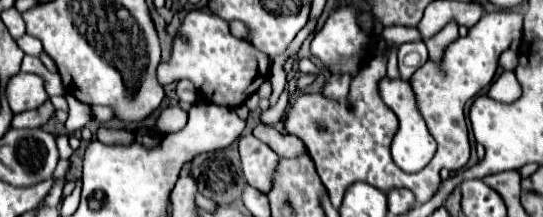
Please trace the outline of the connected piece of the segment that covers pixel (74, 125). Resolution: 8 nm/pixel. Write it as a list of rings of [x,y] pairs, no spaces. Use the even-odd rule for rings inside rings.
[[[72,94],[66,95],[66,101],[69,106],[68,120],[66,120],[66,128],[70,132],[74,130],[80,130],[84,128],[86,124],[92,124],[94,122],[94,114],[92,114],[92,108],[88,104],[82,104]]]

